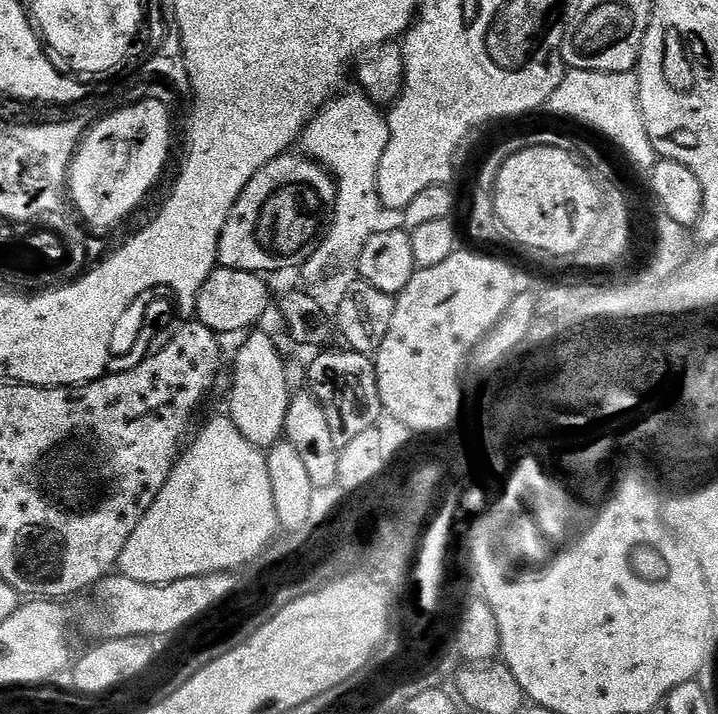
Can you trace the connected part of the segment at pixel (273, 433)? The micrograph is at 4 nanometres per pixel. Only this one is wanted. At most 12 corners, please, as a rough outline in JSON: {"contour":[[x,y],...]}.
{"contour":[[249,331],[226,415],[267,450],[284,435],[290,391],[279,346]]}

